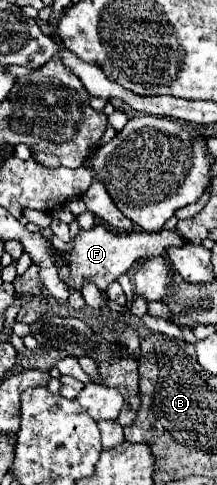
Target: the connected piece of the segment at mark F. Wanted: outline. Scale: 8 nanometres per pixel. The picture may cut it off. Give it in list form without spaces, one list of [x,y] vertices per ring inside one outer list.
[[[96,225],[88,231],[80,231],[78,237],[74,239],[74,249],[70,253],[58,253],[56,265],[60,267],[62,263],[70,263],[72,269],[72,287],[82,289],[86,281],[96,283],[98,287],[106,289],[110,283],[114,283],[122,273],[126,273],[136,261],[140,259],[152,259],[156,255],[162,255],[168,247],[178,247],[184,245],[182,237],[178,231],[158,231],[158,233],[146,233],[140,229],[134,229],[130,233],[114,233],[106,225]]]

